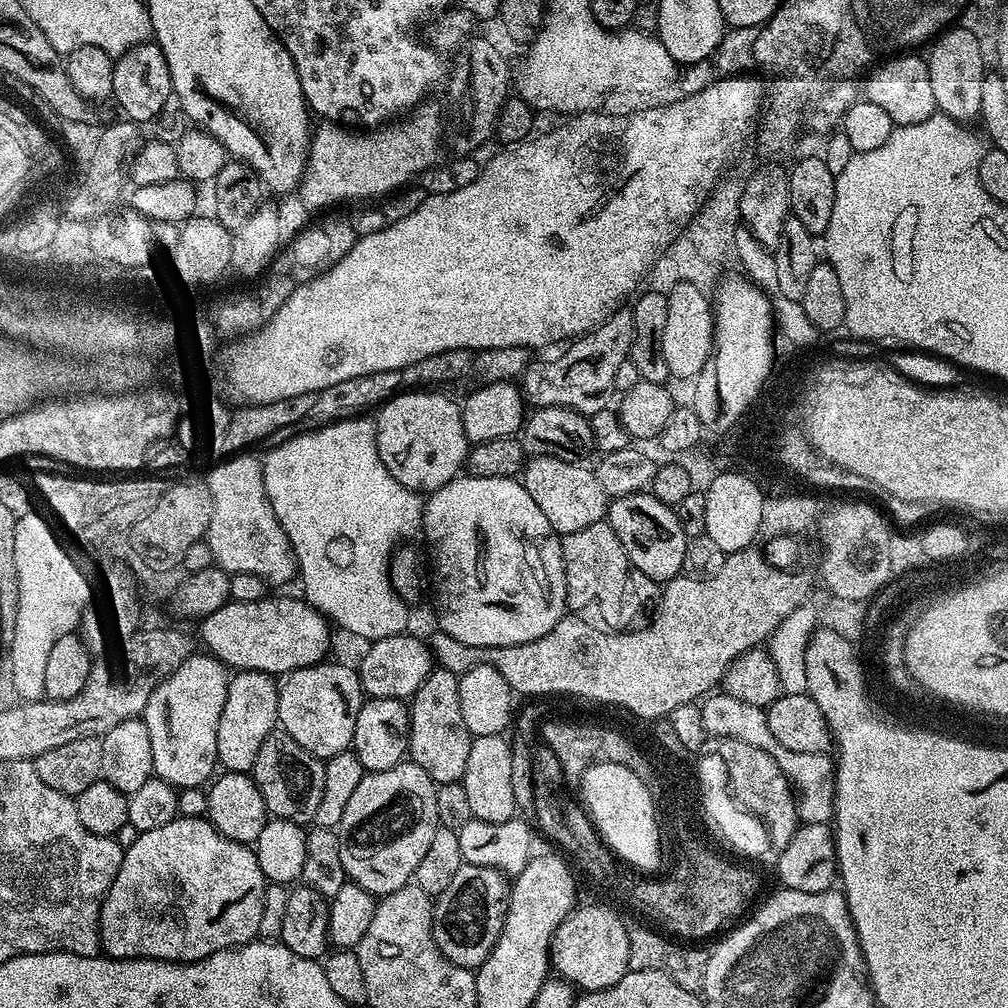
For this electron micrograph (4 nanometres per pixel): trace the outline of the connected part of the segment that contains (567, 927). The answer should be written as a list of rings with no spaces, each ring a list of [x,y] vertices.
[[[604,904],[577,907],[572,915],[560,923],[552,939],[550,964],[555,975],[568,981],[573,989],[581,993],[606,990],[629,971],[629,925],[624,924],[623,918],[619,916],[621,913],[615,907]]]

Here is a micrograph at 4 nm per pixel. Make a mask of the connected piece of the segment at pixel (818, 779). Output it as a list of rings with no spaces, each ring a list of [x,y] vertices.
[[[712,694],[699,705],[700,722],[709,737],[721,736],[727,742],[741,740],[750,746],[758,746],[758,750],[766,750],[770,758],[784,772],[789,785],[798,793],[795,797],[796,815],[801,825],[825,824],[833,819],[832,798],[834,795],[834,764],[827,755],[811,752],[802,754],[794,750],[786,750],[770,734],[764,708],[747,705],[725,694]]]

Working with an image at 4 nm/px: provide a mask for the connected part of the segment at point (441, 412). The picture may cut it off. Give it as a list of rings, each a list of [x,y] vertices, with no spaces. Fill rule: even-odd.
[[[405,390],[386,401],[375,417],[376,443],[380,445],[386,470],[402,486],[417,494],[437,492],[455,480],[470,453],[461,405],[432,391],[436,390]]]

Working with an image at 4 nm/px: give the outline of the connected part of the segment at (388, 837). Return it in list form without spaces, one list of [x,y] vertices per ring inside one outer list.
[[[413,762],[398,763],[390,770],[368,772],[362,782],[358,782],[358,790],[354,790],[338,825],[340,850],[372,850],[396,842],[402,880],[404,874],[415,877],[418,862],[426,858],[426,850],[430,850],[430,842],[434,842],[434,834],[440,827],[437,787],[426,770]]]

